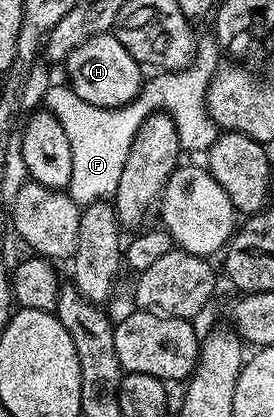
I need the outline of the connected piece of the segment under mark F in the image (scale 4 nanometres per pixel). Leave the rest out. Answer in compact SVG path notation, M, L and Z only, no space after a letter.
M213 34L199 38L194 52L194 62L181 71L162 71L145 80L142 91L133 103L125 107L97 107L88 105L68 85L52 85L45 97L45 110L58 118L68 133L68 145L72 145L72 177L68 194L78 206L86 208L93 203L109 200L120 185L120 173L124 173L124 161L128 161L128 151L140 129L142 120L156 111L165 111L176 125L183 152L209 151L217 141L220 129L210 120L210 109L206 105L206 95L210 92L210 82L220 66L218 60L219 40Z

